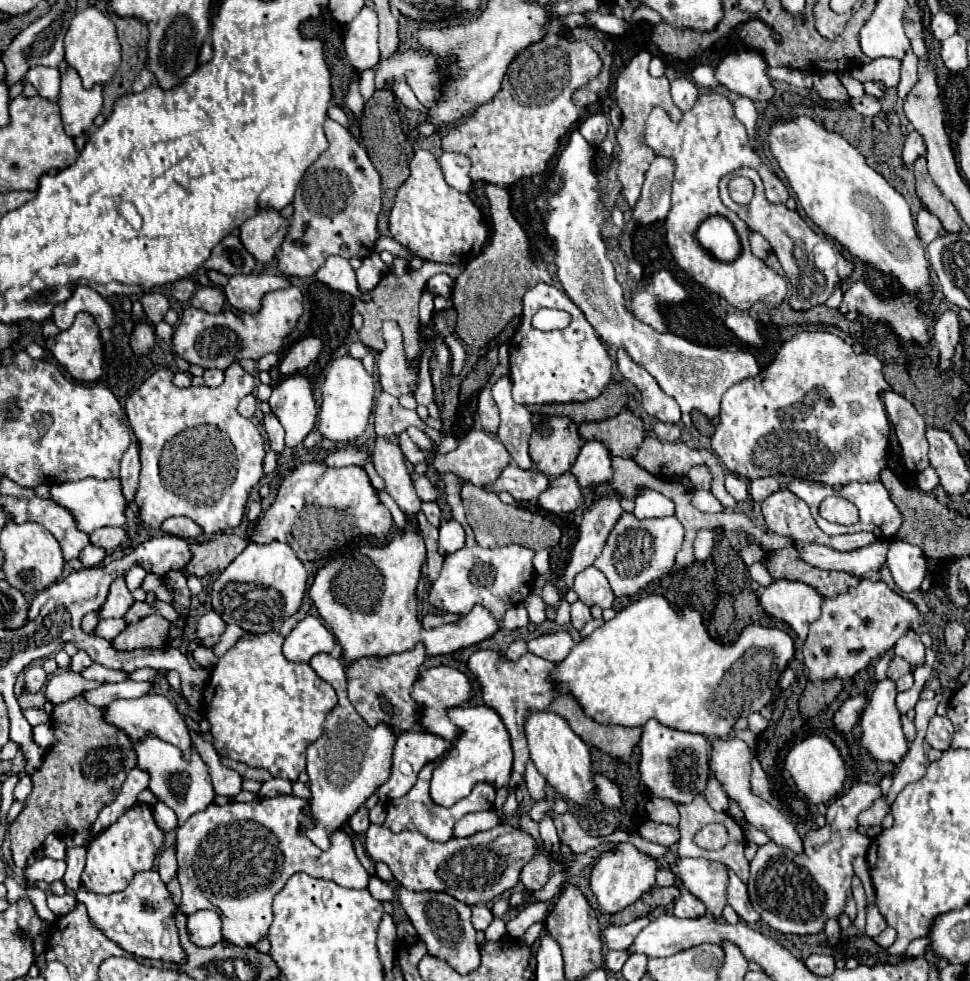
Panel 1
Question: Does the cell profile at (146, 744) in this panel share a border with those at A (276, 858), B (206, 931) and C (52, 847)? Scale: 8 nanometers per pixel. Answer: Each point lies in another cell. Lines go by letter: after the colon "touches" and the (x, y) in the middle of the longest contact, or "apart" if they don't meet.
A: touches (196, 812)
B: apart
C: apart

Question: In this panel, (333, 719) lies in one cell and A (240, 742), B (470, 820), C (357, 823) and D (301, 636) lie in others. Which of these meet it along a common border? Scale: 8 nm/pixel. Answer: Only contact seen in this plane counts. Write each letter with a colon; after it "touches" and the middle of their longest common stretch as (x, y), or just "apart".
A: touches (327, 713)
B: apart
C: touches (354, 813)
D: touches (321, 652)

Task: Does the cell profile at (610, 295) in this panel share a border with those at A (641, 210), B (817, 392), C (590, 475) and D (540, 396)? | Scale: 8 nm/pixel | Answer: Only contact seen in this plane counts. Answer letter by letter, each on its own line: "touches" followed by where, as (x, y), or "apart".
A: apart
B: touches (734, 385)
C: apart
D: touches (586, 319)

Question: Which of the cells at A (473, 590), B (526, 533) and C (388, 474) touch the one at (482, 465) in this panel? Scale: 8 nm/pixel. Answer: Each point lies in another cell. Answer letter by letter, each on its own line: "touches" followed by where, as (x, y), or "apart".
A: touches (452, 473)
B: touches (471, 483)
C: touches (401, 449)

